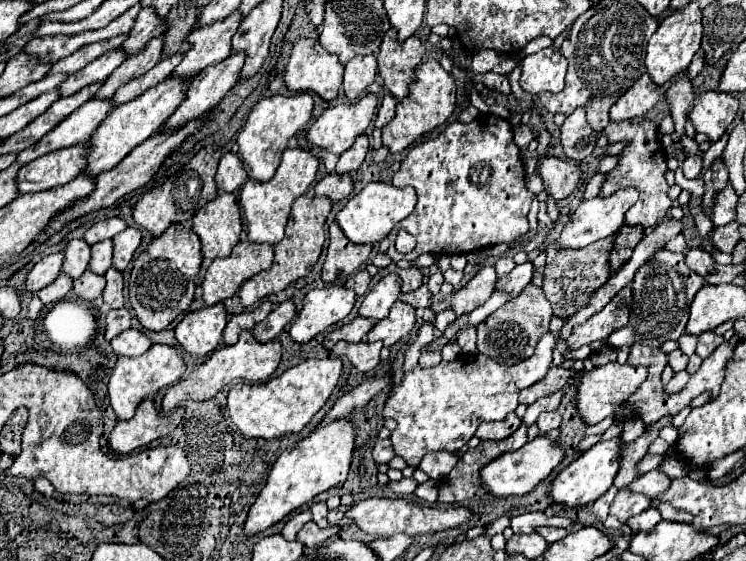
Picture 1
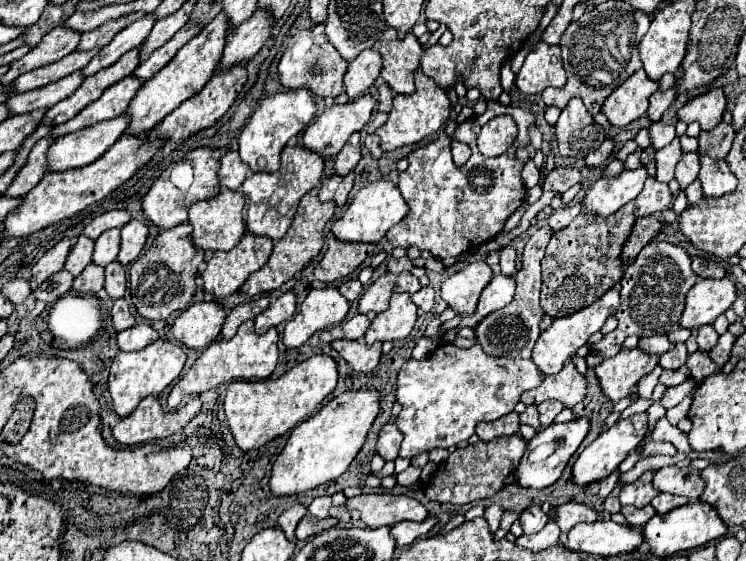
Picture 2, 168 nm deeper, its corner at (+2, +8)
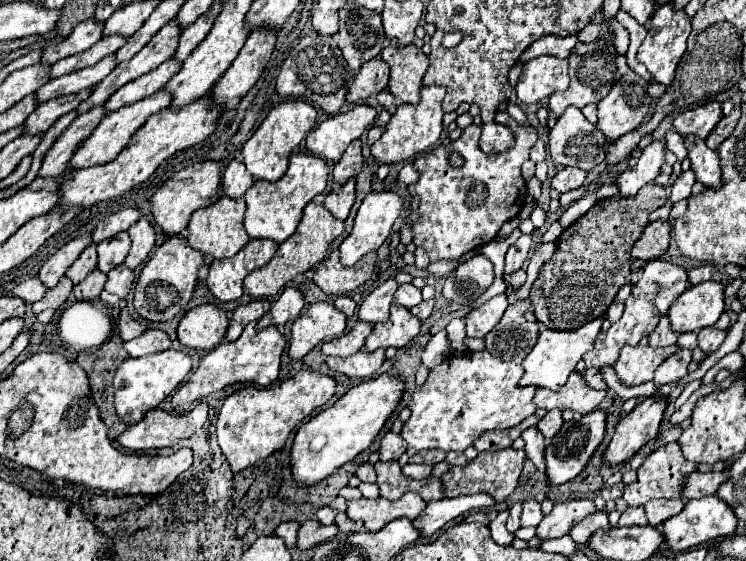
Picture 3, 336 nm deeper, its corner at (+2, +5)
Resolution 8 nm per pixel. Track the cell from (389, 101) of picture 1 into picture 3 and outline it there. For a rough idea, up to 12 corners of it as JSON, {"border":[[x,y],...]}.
{"border":[[381,90],[377,94],[377,102],[389,114],[393,114],[397,104],[389,90]]}

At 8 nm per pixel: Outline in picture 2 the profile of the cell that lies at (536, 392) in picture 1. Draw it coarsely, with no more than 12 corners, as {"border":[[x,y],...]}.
{"border":[[565,363],[557,375],[521,395],[525,405],[549,399],[575,407],[585,399],[587,379]]}

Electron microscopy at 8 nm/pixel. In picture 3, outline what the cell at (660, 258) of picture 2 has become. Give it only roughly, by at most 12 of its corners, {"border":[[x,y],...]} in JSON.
{"border":[[649,260],[633,282],[625,312],[585,366],[615,364],[637,346],[689,288],[687,270]]}

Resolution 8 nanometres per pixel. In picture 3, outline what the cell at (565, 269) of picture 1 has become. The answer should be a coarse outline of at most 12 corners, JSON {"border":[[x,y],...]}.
{"border":[[665,188],[605,198],[531,286],[537,320],[575,330],[631,284],[629,252]]}

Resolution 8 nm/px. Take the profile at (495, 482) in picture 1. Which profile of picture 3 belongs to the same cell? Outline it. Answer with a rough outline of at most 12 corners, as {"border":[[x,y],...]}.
{"border":[[605,412],[565,422],[545,448],[547,484],[575,478],[605,434]]}

